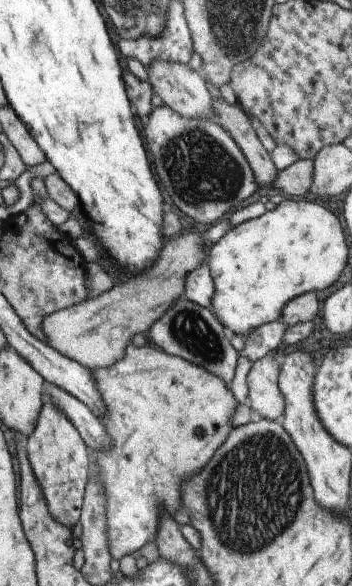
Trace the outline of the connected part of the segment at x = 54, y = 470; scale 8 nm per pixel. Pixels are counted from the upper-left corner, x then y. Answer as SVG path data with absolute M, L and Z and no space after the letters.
M46 397L42 403L39 419L28 439L27 446L25 446L24 450L28 455L28 460L31 462L31 469L46 499L48 510L53 518L57 519L59 523L73 530L75 524L80 521L84 493L91 474L91 452L81 439L75 426L48 397Z

